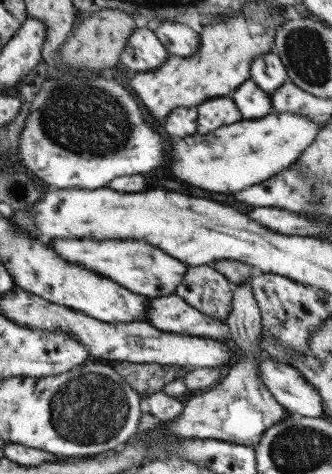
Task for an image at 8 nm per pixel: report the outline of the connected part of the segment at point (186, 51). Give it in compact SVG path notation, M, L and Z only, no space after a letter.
M160 21L153 30L156 39L166 48L169 55L190 57L199 46L199 33L184 23Z

